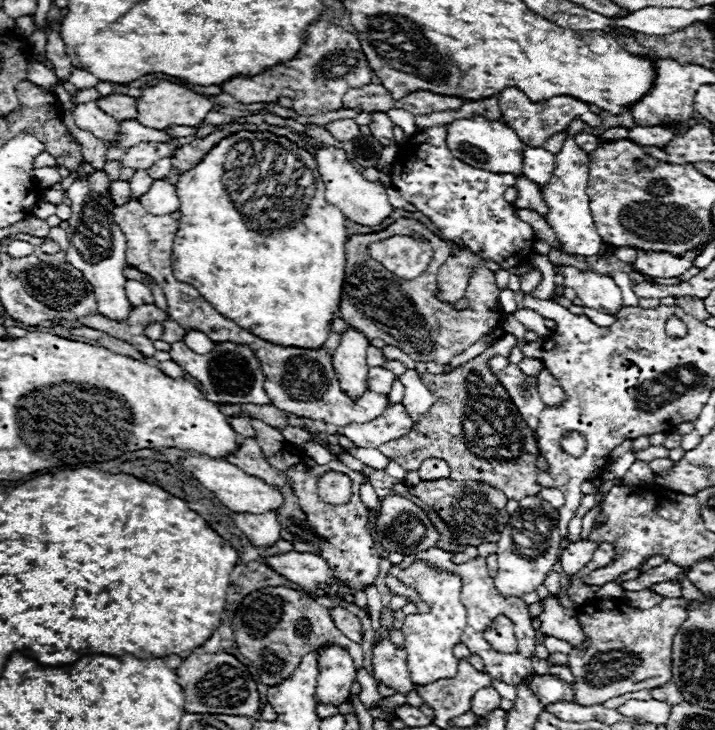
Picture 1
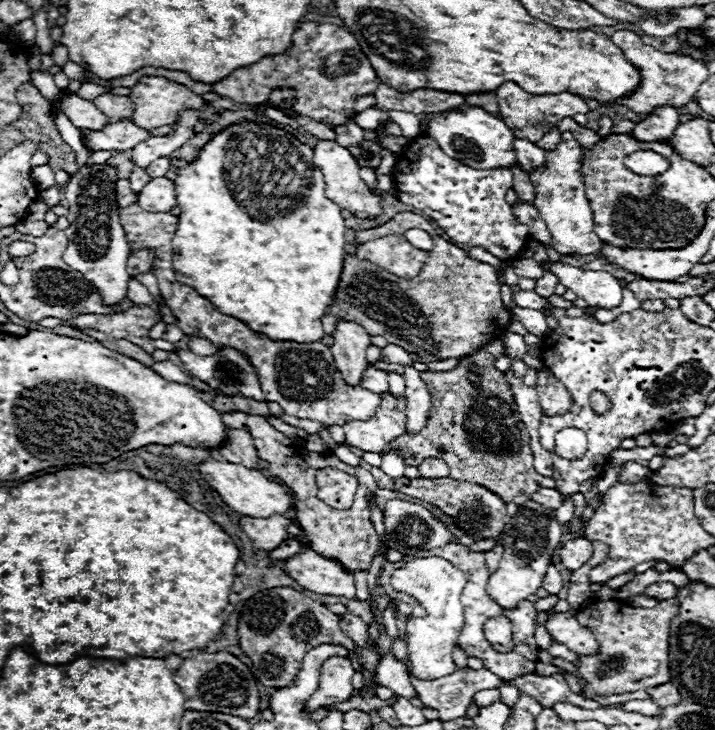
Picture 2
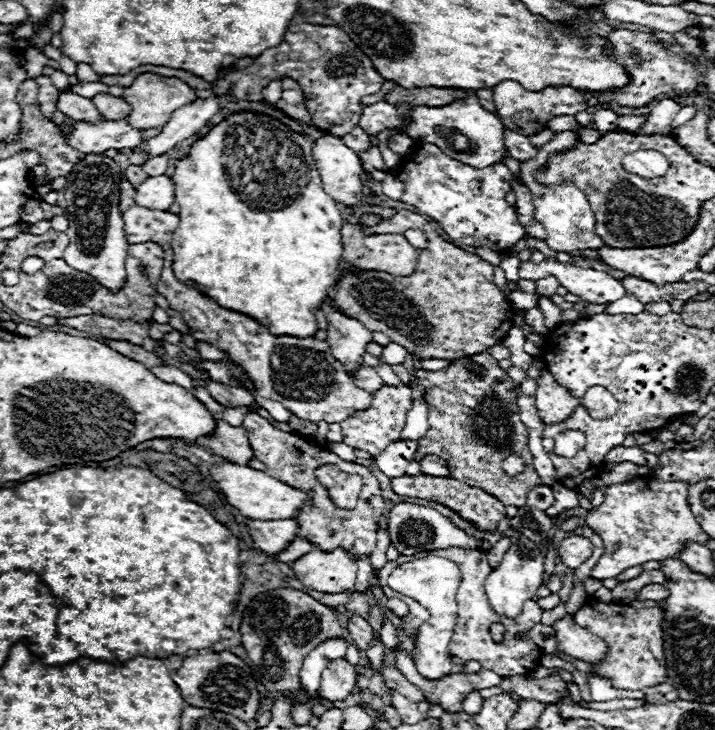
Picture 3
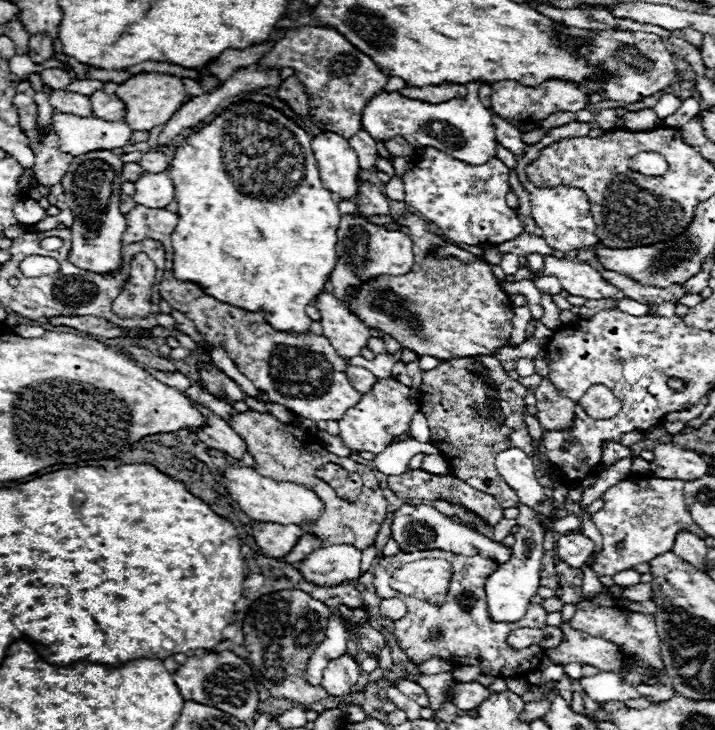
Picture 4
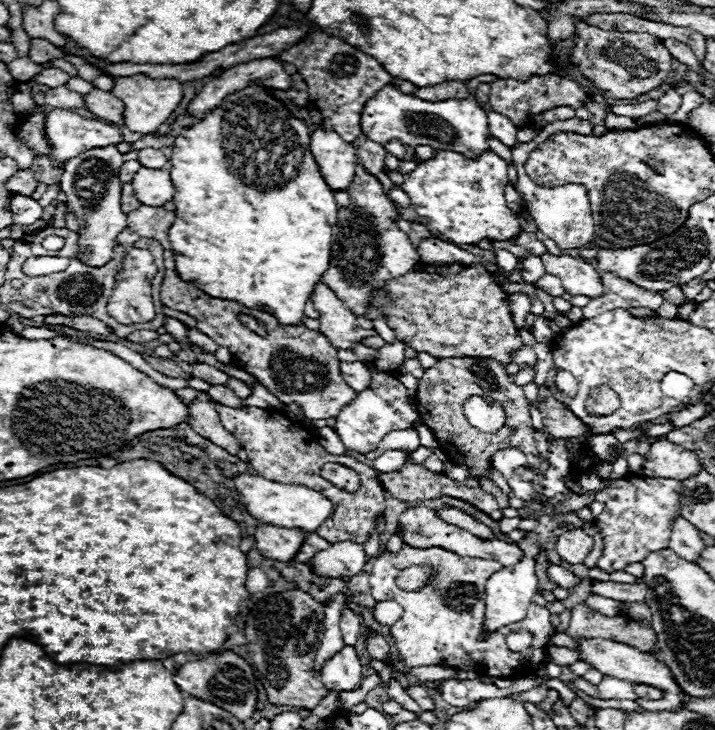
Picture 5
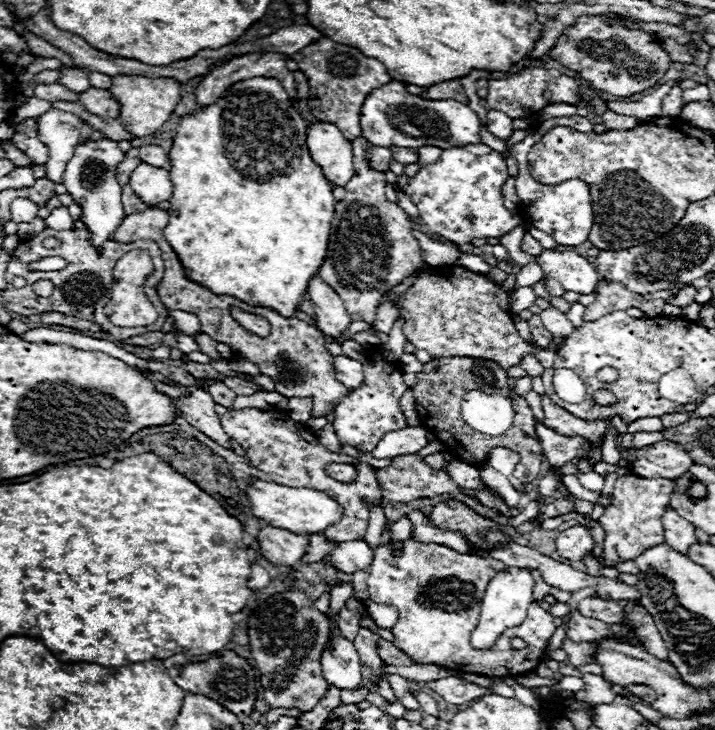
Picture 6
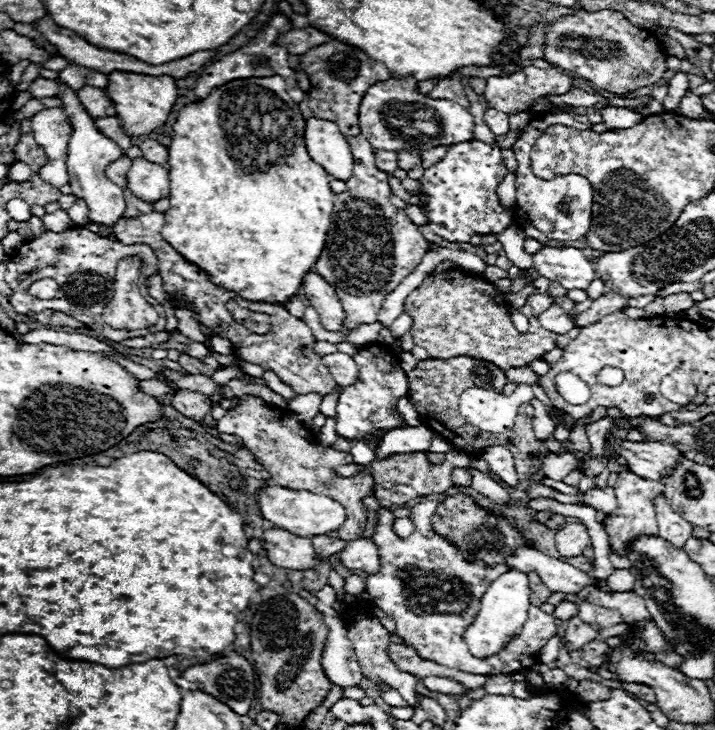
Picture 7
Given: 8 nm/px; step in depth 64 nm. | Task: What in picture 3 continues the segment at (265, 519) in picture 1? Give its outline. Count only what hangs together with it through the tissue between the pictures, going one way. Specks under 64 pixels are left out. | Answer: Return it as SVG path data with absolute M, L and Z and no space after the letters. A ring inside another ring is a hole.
M246 520L254 546L266 554L282 552L298 532L296 520Z

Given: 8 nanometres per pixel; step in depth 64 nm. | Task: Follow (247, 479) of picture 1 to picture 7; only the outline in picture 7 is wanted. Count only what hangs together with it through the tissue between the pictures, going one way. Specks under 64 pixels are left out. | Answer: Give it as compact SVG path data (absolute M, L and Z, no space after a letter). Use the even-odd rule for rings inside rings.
M266 486L266 488L256 490L256 500L258 500L258 508L260 508L262 518L270 520L274 526L288 530L296 536L330 534L336 528L340 528L344 518L346 518L346 510L340 502L336 502L328 496L320 496L316 492L308 492L308 490L290 490L290 488L282 488L282 486Z

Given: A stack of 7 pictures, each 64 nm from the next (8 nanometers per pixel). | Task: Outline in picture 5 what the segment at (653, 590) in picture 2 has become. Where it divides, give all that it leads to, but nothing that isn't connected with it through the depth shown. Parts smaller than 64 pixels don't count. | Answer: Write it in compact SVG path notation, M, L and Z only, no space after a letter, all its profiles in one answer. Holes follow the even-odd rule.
M594 580L592 584L596 594L618 602L644 602L644 596L648 592L646 584L618 584L618 582L598 582L598 580Z

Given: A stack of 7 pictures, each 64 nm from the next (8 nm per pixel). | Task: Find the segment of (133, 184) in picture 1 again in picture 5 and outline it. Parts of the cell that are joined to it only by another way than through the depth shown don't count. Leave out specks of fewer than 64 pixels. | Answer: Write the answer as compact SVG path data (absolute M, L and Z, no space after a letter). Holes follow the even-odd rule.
M130 160L130 162L124 162L122 168L120 168L120 182L130 182L134 178L134 172L140 170L140 162L138 160Z

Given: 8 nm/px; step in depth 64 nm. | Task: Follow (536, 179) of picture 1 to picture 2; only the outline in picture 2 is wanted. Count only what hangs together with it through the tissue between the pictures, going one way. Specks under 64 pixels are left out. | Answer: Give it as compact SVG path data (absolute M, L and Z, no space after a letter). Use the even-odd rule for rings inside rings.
M516 138L516 142L514 142L514 152L516 152L516 156L518 156L520 168L526 170L526 172L544 166L544 162L546 162L546 152L544 152L542 148L538 148L536 144L528 142L528 140Z

